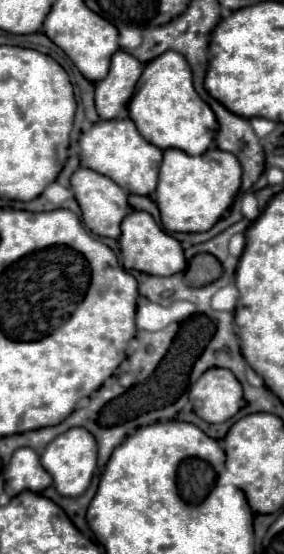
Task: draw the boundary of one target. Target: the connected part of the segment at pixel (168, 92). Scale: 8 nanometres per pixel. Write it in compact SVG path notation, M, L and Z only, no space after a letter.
M174 51L162 53L162 57L156 57L144 67L128 109L142 137L158 145L158 149L182 149L190 155L202 155L214 141L218 129L214 127L216 117L212 109L194 91L188 61Z

